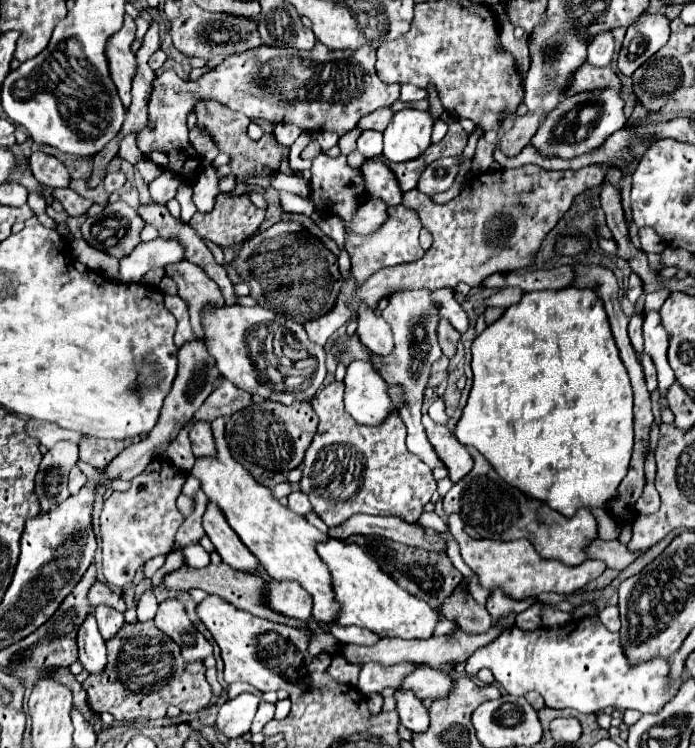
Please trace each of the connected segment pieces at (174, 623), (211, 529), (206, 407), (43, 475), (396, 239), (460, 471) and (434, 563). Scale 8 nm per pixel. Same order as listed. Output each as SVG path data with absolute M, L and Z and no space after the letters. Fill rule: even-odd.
M165 599L159 603L159 611L155 615L155 625L181 647L181 655L187 663L203 661L205 657L209 657L213 653L213 647L193 627L183 605L177 599Z
M213 503L207 505L207 511L203 515L203 527L207 537L213 541L217 553L221 555L223 563L233 567L235 571L245 571L245 573L257 571L259 559L253 553L249 553L247 547L243 547L235 531L229 527L225 515Z
M223 379L223 383L207 397L207 401L201 405L201 409L193 415L193 421L213 421L219 415L227 417L241 409L251 405L251 393L235 387L231 381Z
M61 441L51 447L41 461L39 473L35 477L35 493L39 497L39 513L47 513L53 505L69 497L67 491L67 473L79 459L77 445Z
M395 205L395 207L389 207L389 219L379 231L367 237L349 235L345 241L345 249L351 257L351 265L353 265L353 273L357 281L365 281L371 273L375 273L375 269L391 267L405 261L417 261L419 257L423 257L425 251L419 245L419 231L421 231L421 221L417 213L403 205Z
M427 413L423 415L423 427L427 431L427 437L429 437L431 445L435 447L435 453L447 465L449 479L459 481L461 477L465 477L471 471L473 459L463 449L463 445L457 441L457 437L447 427L443 427L439 423L433 423Z
M351 535L351 541L361 545L365 549L365 553L369 553L377 561L377 565L381 567L383 573L387 573L395 583L399 583L405 591L413 593L417 599L425 599L439 615L441 615L439 607L463 579L463 575L453 567L447 553L431 553L431 551L425 551L419 547L399 545L399 543L379 537L379 535L375 535L375 537Z

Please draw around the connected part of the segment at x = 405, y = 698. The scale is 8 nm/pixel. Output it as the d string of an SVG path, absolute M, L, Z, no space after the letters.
M397 689L395 691L395 701L397 701L397 713L401 723L409 729L409 731L423 731L427 729L429 721L427 721L427 709L421 705L421 701L413 695L413 691L403 691Z

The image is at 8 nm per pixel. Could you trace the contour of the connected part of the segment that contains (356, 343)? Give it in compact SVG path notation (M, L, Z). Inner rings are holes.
M357 333L353 337L347 337L347 335L337 337L333 341L333 345L331 345L331 353L333 353L335 361L343 363L345 367L351 365L355 359L361 359L361 361L367 361L367 363L373 365L373 361L371 361L373 353L361 343L361 339L359 339Z

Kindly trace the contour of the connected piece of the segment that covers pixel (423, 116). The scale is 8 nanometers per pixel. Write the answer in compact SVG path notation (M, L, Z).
M403 109L395 113L383 131L383 155L401 163L419 157L431 145L433 119L427 111Z

